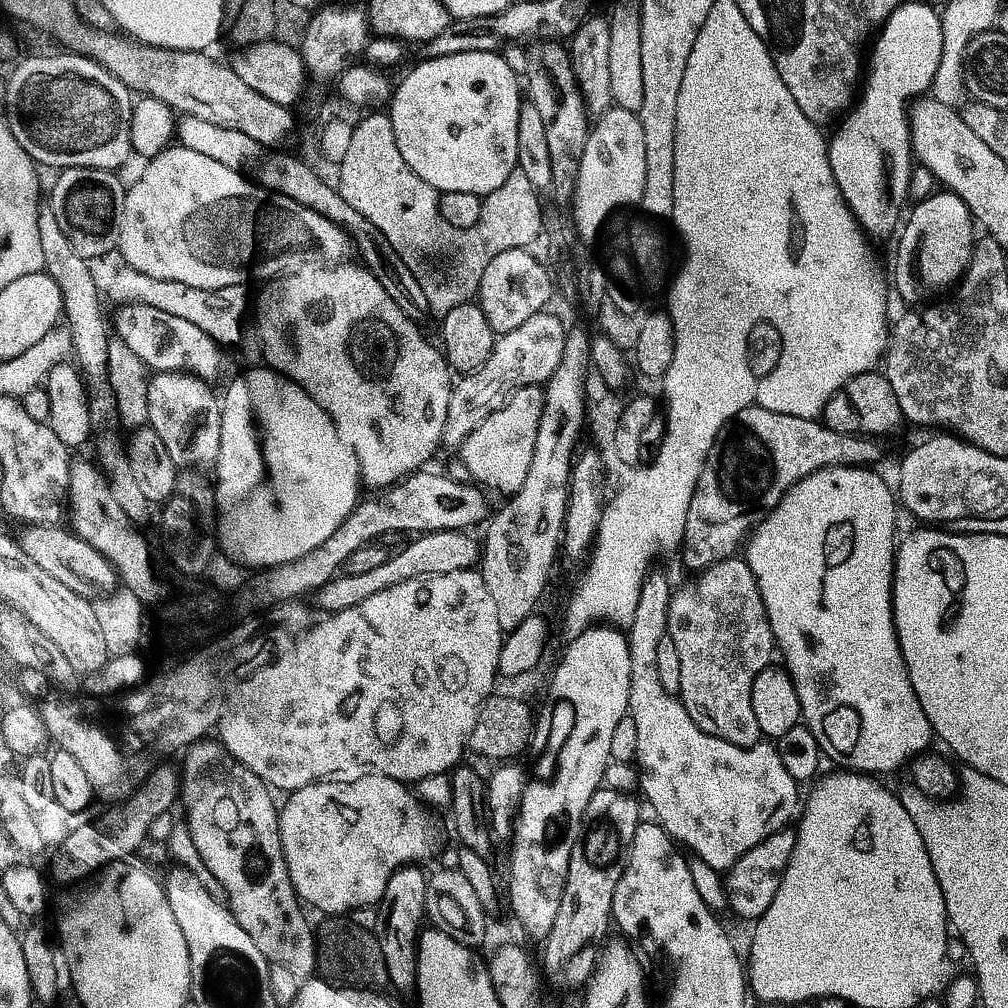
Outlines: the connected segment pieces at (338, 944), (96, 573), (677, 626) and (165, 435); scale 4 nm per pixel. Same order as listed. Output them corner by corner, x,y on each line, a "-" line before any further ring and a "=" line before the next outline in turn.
328,918
323,922
325,924
319,925
316,938
319,971
344,986
359,986
365,990
387,989
384,987
389,987
390,981
386,958
377,933
344,918
=
28,526
23,529
24,537
19,537
19,547
24,548
34,563
46,570
56,581
62,582
69,590
84,597
103,598
117,591
118,577
112,564
98,554
85,540
71,531
61,531
58,526
=
747,559
718,562
701,578
696,597
692,600
690,593
677,591
668,611
667,635
674,640
682,664
679,697
703,732
751,750
762,740
754,714
756,679
772,660
776,635
772,633
760,587
=
163,372
149,379
147,425
162,439
171,462
177,469
213,471
219,460
222,438
222,411
218,400
208,396
209,383
184,372

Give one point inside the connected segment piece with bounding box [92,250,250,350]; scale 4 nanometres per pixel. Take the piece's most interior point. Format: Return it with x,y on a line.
220,314

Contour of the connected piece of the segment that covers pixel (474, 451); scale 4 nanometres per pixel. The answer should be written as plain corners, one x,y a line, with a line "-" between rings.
540,386
520,388
513,392
459,449
458,456
464,463
464,472
473,485
479,486
485,493
497,492
506,498
512,498
522,490
535,456
544,399
545,389

